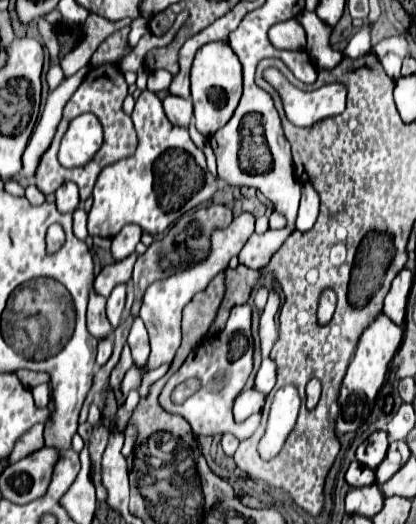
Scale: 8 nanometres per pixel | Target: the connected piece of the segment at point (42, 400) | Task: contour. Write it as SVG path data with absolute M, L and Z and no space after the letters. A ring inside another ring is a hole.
M43 383L43 385L37 385L33 389L33 399L37 403L37 407L47 407L51 403L51 391L49 391L49 385Z

